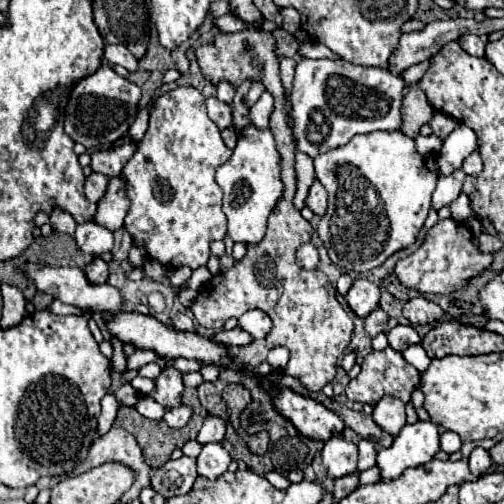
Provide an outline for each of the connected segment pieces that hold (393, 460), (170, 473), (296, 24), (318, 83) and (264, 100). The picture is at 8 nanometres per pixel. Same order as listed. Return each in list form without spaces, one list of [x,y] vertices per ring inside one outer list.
[[[416,421],[414,425],[404,425],[404,429],[396,435],[394,443],[388,449],[380,449],[376,455],[376,467],[380,469],[382,481],[392,481],[402,475],[404,469],[424,465],[440,451],[440,429],[432,421]]]
[[[180,457],[170,459],[160,469],[156,469],[150,485],[152,489],[156,489],[156,493],[170,499],[174,495],[186,495],[194,481],[196,481],[196,459]]]
[[[284,7],[284,9],[280,9],[280,13],[282,13],[282,29],[286,33],[294,35],[300,29],[300,15],[292,7]]]
[[[302,59],[292,83],[292,133],[296,149],[316,157],[346,145],[358,133],[400,129],[404,83],[388,69],[362,67],[342,59]]]
[[[262,93],[258,103],[250,109],[250,119],[256,125],[256,129],[266,129],[268,127],[272,107],[274,107],[274,97],[270,93]]]

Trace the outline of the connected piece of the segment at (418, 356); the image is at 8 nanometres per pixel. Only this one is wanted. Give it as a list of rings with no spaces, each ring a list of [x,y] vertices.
[[[418,343],[418,345],[410,345],[406,351],[402,351],[402,355],[404,355],[404,359],[406,359],[410,365],[414,365],[418,371],[426,371],[426,367],[430,365],[430,357],[426,355],[426,351],[422,349],[420,343]]]

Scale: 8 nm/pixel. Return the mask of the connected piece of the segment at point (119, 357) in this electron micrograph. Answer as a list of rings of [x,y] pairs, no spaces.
[[[112,339],[110,343],[112,343],[112,347],[114,347],[114,355],[112,355],[112,367],[114,367],[114,371],[124,373],[124,371],[126,371],[126,355],[124,355],[124,351],[122,351],[122,343],[120,343],[118,339]]]

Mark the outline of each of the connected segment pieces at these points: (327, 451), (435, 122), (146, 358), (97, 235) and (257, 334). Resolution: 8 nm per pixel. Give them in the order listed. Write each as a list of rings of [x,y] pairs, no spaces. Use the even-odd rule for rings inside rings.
[[[332,437],[322,449],[322,465],[330,479],[340,479],[344,475],[356,473],[356,459],[358,447],[342,437]]]
[[[434,113],[434,115],[432,115],[432,121],[430,121],[428,125],[432,127],[434,135],[438,135],[440,139],[446,139],[460,123],[458,123],[458,121],[452,121],[452,117],[446,117],[446,115],[442,115],[442,113]]]
[[[136,349],[136,353],[132,357],[128,357],[128,369],[140,369],[146,363],[158,363],[162,369],[170,367],[170,363],[164,357],[152,353],[148,349]]]
[[[86,221],[86,223],[78,225],[74,239],[76,239],[76,245],[80,247],[82,253],[90,253],[94,257],[108,253],[114,245],[112,233],[94,221]]]
[[[260,309],[246,311],[238,321],[240,321],[240,327],[246,329],[254,339],[264,339],[270,333],[270,329],[272,329],[270,317],[264,311],[260,311]]]

